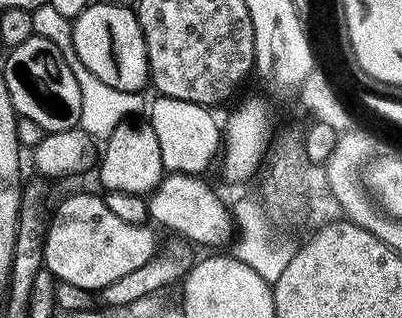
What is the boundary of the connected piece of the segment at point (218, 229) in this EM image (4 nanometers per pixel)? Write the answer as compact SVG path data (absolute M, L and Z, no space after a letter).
M166 173L161 183L148 195L149 217L158 227L166 226L174 235L201 246L221 246L235 234L235 223L230 207L196 174Z

